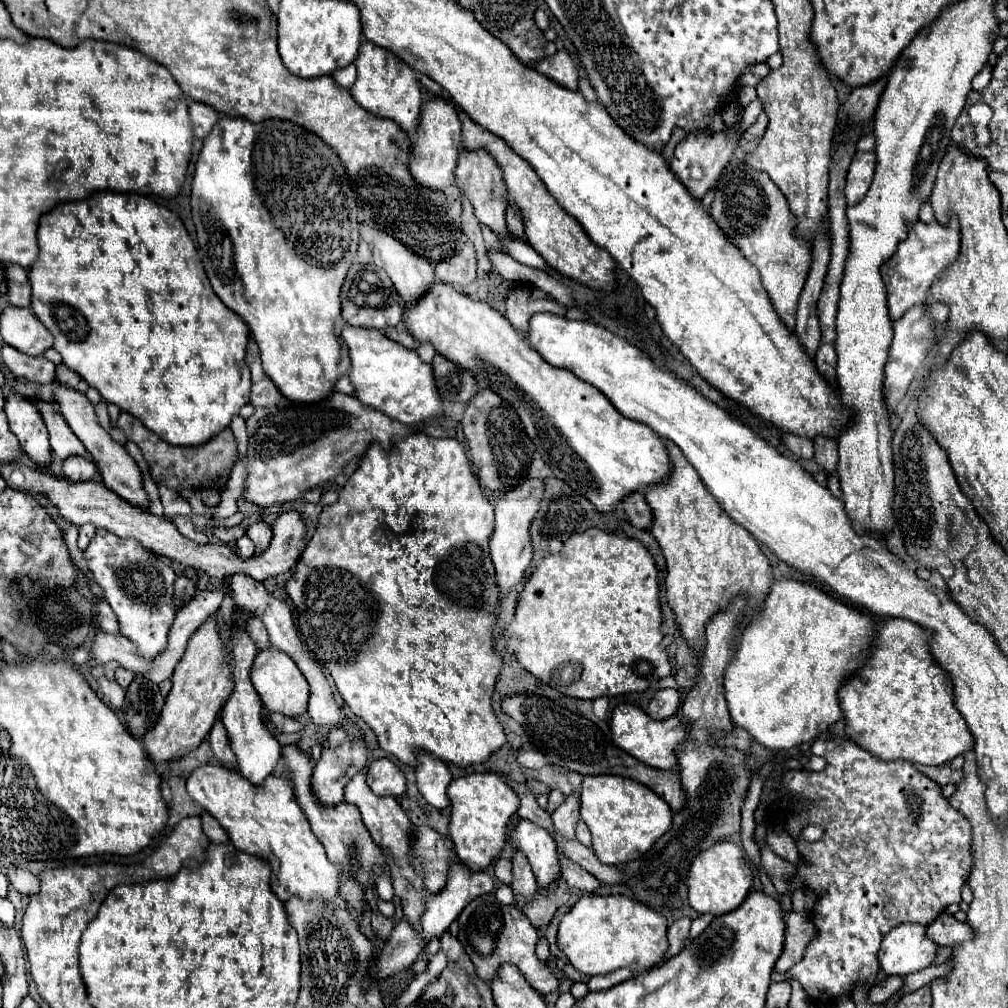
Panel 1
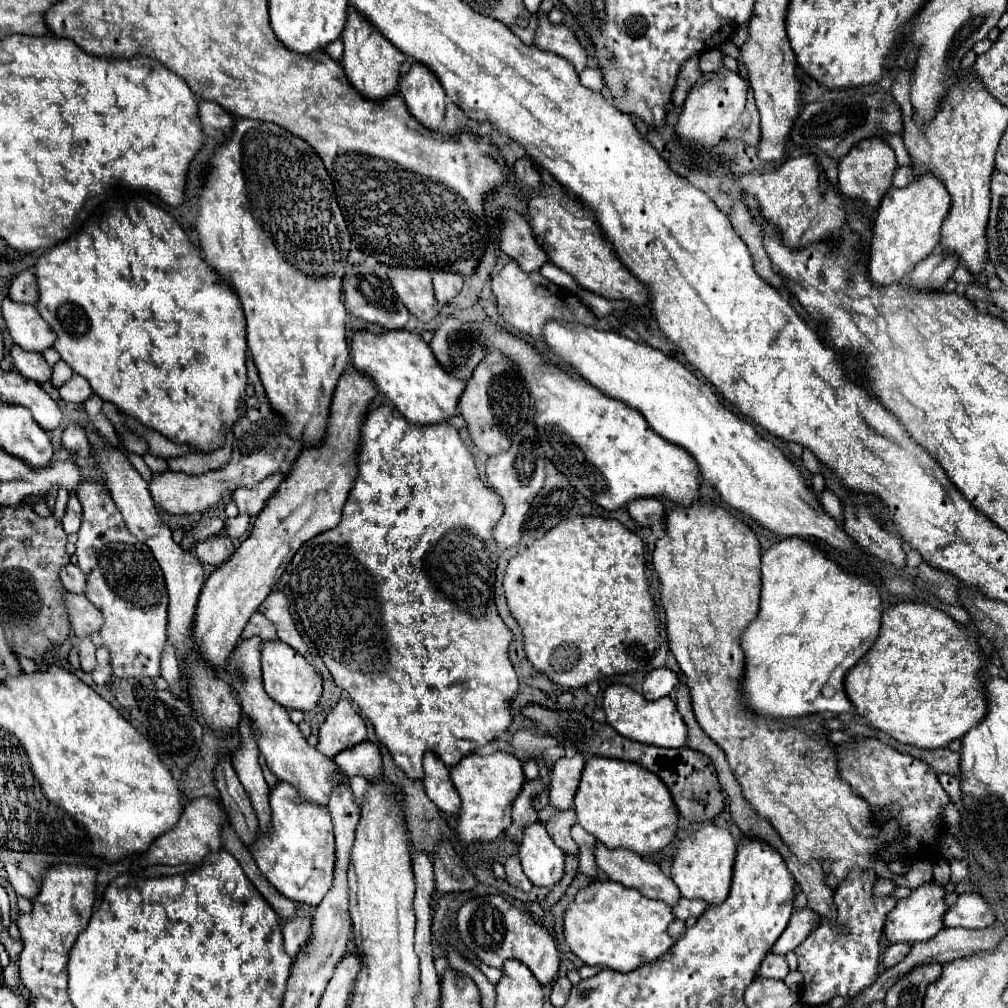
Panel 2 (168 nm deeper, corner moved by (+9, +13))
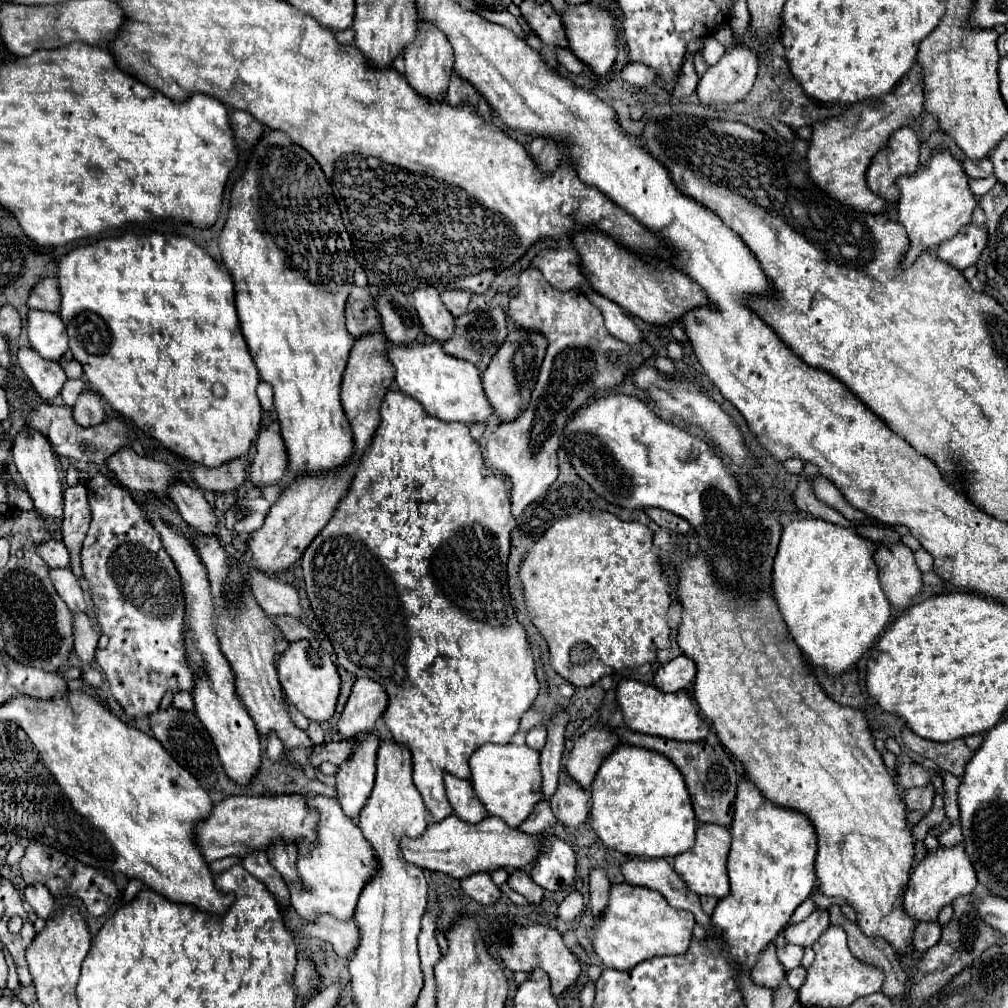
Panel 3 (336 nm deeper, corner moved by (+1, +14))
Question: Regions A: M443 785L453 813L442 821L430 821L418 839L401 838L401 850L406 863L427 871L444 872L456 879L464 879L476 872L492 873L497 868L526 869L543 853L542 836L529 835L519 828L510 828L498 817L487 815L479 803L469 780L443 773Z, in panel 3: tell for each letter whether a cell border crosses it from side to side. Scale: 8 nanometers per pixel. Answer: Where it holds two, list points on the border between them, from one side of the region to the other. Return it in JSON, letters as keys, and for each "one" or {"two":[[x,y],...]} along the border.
{"A":{"two":[[452,813],[463,821],[468,822],[476,822],[487,817]]}}

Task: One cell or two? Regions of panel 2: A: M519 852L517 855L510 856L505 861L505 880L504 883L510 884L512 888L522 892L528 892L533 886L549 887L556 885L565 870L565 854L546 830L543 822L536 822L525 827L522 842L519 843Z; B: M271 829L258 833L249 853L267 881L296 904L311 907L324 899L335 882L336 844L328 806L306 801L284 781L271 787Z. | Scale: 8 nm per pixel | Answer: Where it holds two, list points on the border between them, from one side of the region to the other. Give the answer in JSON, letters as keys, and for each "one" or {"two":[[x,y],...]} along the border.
{"A":{"two":[[518,855],[523,873],[533,885]]},"B":"one"}

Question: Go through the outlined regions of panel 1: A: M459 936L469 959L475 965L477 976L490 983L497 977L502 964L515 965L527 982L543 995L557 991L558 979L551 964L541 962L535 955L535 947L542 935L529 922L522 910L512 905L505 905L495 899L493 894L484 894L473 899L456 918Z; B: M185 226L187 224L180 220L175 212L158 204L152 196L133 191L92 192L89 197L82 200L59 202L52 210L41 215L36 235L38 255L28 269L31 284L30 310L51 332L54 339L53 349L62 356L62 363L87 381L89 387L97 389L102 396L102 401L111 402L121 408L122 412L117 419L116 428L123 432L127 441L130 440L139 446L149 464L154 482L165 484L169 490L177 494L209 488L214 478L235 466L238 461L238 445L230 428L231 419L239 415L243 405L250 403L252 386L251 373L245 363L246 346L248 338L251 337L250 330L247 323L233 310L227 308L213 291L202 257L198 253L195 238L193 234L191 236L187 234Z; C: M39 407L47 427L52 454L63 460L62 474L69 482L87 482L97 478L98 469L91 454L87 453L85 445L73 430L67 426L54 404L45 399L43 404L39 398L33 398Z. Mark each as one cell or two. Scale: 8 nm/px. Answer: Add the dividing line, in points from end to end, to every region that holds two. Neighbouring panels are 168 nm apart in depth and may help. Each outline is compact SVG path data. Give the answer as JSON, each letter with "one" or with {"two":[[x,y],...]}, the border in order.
{"A":"one","B":{"two":[[122,411],[131,413],[160,437],[177,445],[197,445],[224,426],[229,427]]},"C":{"two":[[64,461],[67,457],[71,456],[82,456],[92,461]]}}

